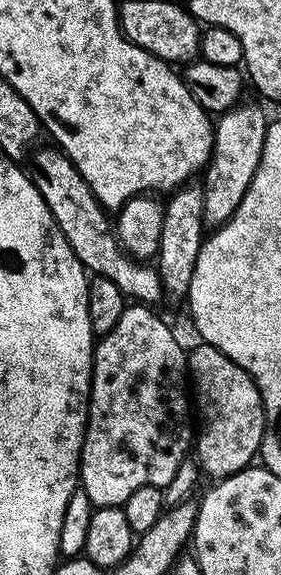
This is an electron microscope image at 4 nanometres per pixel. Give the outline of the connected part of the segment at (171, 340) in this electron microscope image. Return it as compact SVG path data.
M131 304L123 309L121 312L121 320L117 320L117 324L115 327L111 329L111 331L105 335L102 335L94 343L93 346L93 365L91 368L91 400L87 404L87 429L83 431L83 451L79 454L79 482L81 483L81 489L89 496L89 500L91 501L92 507L98 508L100 506L122 506L125 500L129 500L129 496L133 496L133 492L137 492L137 488L145 488L146 486L157 486L160 488L164 488L165 486L170 484L170 481L173 478L173 474L177 472L178 465L181 464L185 455L192 449L193 446L193 433L191 434L191 430L187 425L191 422L191 412L193 416L193 410L190 406L187 407L187 400L189 404L189 394L186 390L183 391L183 380L185 384L185 375L188 373L188 364L187 364L187 354L185 353L185 347L183 348L182 344L175 339L175 334L170 330L169 327L166 326L165 323L162 322L161 319L158 318L157 315L154 314L152 307L147 304Z

